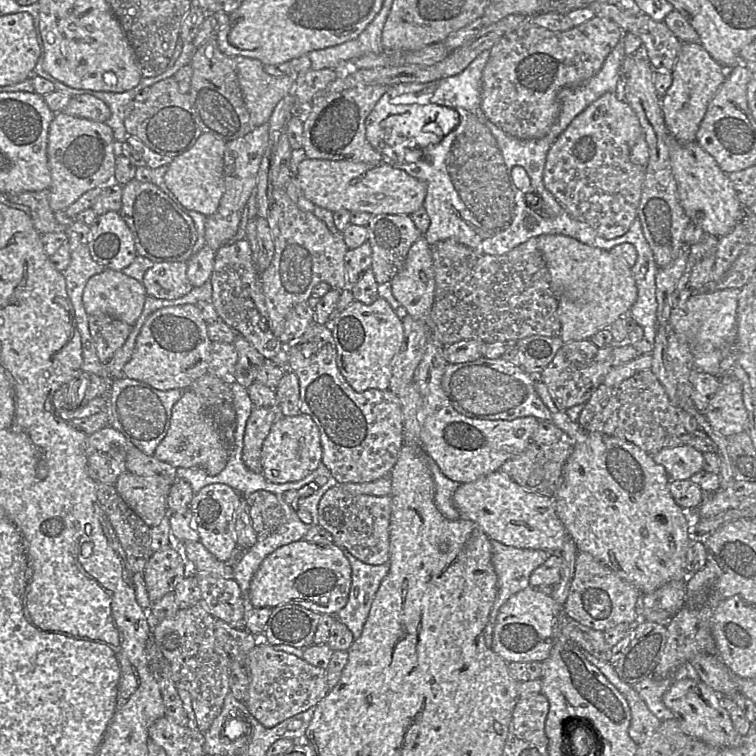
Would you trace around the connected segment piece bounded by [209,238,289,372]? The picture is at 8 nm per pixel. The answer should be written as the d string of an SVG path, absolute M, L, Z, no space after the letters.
M246 238L230 241L216 250L209 281L212 285L210 302L221 321L243 336L265 359L284 353L284 371L289 371L287 346L269 328L269 319L259 274L253 263L252 250Z

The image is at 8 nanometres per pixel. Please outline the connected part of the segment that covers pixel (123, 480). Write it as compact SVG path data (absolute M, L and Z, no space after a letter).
M124 472L115 483L125 503L150 527L168 518L167 496L173 481Z

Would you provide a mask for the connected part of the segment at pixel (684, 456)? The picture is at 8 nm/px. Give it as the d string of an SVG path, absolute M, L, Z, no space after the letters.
M687 444L664 448L653 454L652 458L666 469L671 480L690 480L693 475L703 471L704 454Z

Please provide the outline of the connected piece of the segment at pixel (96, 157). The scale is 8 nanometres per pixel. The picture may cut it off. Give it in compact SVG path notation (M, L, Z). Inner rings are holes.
M55 113L48 131L47 156L51 173L49 204L51 209L64 211L87 191L113 181L116 156L111 127L97 122L66 114Z

